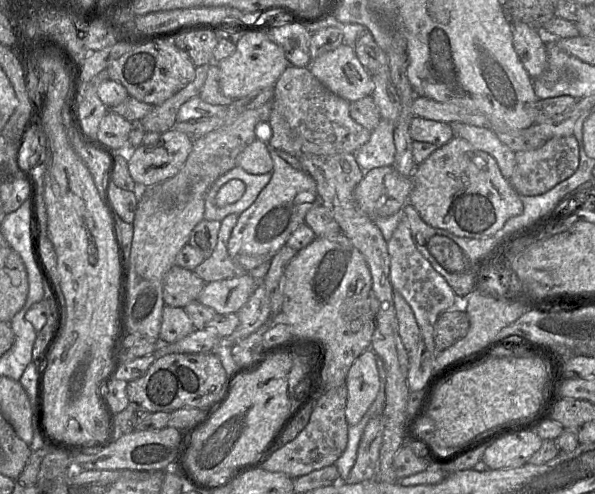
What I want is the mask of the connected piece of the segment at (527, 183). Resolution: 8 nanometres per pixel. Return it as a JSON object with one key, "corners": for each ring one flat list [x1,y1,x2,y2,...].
{"corners":[[573,135,553,137,538,149,516,152,510,183,520,196,544,194,576,172,579,158,579,143]]}

